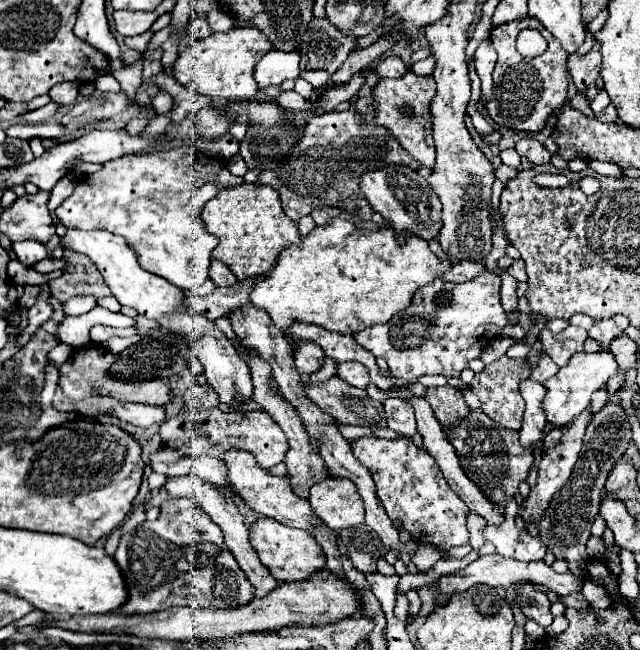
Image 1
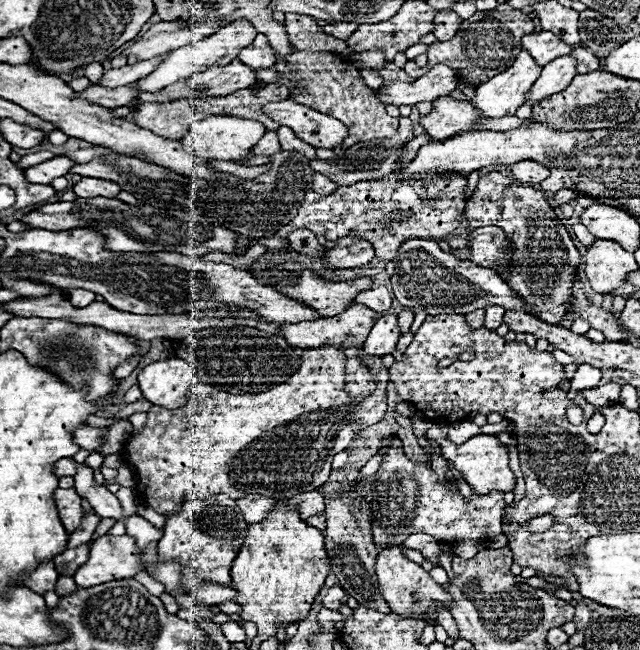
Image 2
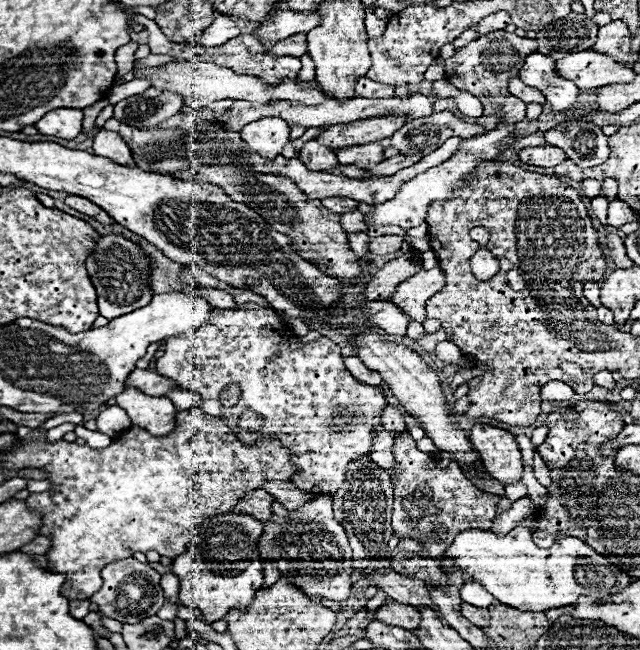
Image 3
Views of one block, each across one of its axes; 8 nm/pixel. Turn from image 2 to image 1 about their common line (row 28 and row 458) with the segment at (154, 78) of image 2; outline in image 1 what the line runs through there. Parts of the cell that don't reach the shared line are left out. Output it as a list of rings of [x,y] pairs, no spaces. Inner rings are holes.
[[[228,450],[228,454],[222,454],[220,458],[226,468],[228,468],[228,484],[234,488],[242,500],[260,516],[270,516],[276,518],[280,524],[292,526],[292,528],[302,528],[302,530],[312,530],[312,524],[320,524],[320,520],[310,512],[308,500],[298,498],[292,488],[290,480],[286,476],[272,476],[268,470],[260,468],[256,458],[246,452],[246,450]]]

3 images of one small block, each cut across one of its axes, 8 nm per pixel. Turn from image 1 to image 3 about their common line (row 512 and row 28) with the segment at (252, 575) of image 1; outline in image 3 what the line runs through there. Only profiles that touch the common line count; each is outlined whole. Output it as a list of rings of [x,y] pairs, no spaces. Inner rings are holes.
[[[218,14],[216,20],[204,30],[200,44],[202,46],[220,46],[220,44],[224,44],[224,42],[228,42],[240,34],[242,34],[242,30],[240,30],[236,20],[232,20],[226,14]]]

